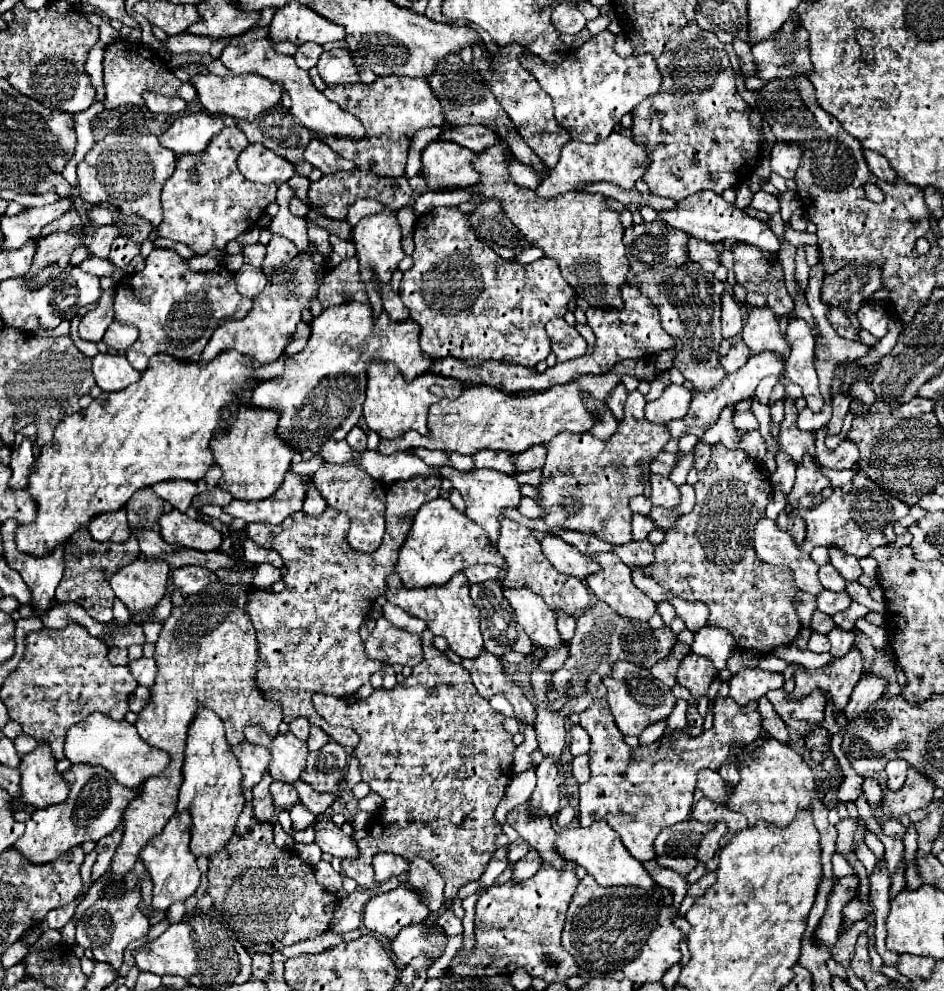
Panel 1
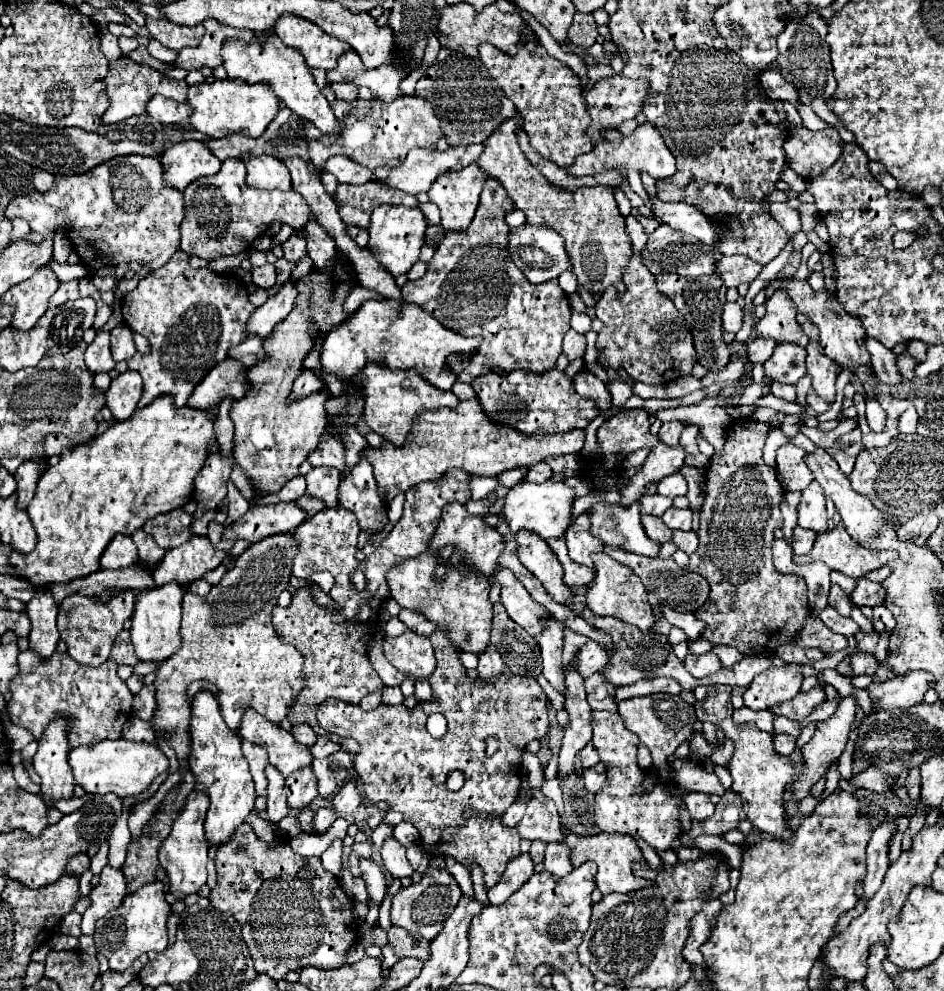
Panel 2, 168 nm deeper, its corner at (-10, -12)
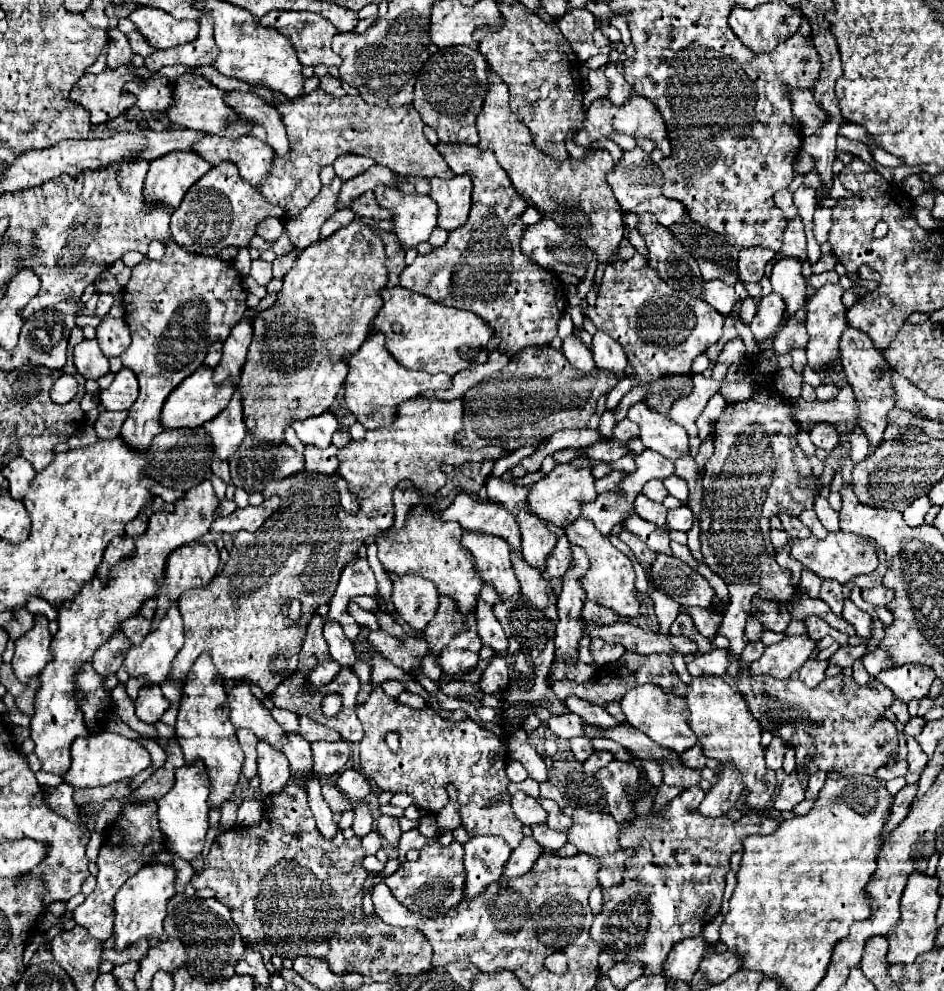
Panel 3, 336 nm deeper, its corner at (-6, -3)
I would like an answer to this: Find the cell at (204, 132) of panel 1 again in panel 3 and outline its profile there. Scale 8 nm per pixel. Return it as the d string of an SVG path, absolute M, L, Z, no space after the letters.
M173 151L151 161L143 195L151 205L167 205L177 209L187 189L201 179L211 165L191 151Z

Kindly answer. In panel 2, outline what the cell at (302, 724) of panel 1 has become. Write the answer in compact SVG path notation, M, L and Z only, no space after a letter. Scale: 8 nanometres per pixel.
M297 724L297 726L293 726L291 734L295 736L297 742L301 742L301 744L305 744L305 746L309 746L309 748L311 748L311 746L315 744L315 740L317 740L317 734L313 732L313 728L311 728L309 724Z

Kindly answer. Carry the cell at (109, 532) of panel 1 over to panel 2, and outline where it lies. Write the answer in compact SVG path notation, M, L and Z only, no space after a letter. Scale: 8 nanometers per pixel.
M117 534L101 556L101 568L125 568L137 562L137 548L125 534Z

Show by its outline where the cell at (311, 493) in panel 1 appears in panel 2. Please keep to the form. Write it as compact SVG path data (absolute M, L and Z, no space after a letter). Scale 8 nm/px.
M313 468L307 476L307 496L317 498L325 504L325 508L335 508L337 504L337 486L341 480L341 472L337 468Z

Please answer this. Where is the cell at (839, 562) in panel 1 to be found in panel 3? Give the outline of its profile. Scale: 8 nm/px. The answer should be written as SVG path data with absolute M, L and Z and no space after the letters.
M885 587L863 589L861 597L863 597L865 601L869 601L871 605L881 605L881 607L885 607L885 605L893 599L893 591L891 591L891 589L885 589Z

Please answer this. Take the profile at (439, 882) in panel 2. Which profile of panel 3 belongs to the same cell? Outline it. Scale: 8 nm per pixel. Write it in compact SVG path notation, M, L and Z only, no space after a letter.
M453 841L443 847L441 843L429 843L419 851L419 859L409 863L405 861L393 875L385 879L385 885L391 889L393 897L401 901L409 911L421 913L423 917L443 915L449 909L457 907L463 899L465 885L465 869L463 869L463 845Z

